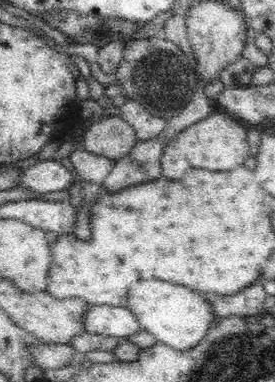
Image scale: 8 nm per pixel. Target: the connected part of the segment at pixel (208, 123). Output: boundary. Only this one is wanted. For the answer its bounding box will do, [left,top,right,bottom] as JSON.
[162,113,249,181]

